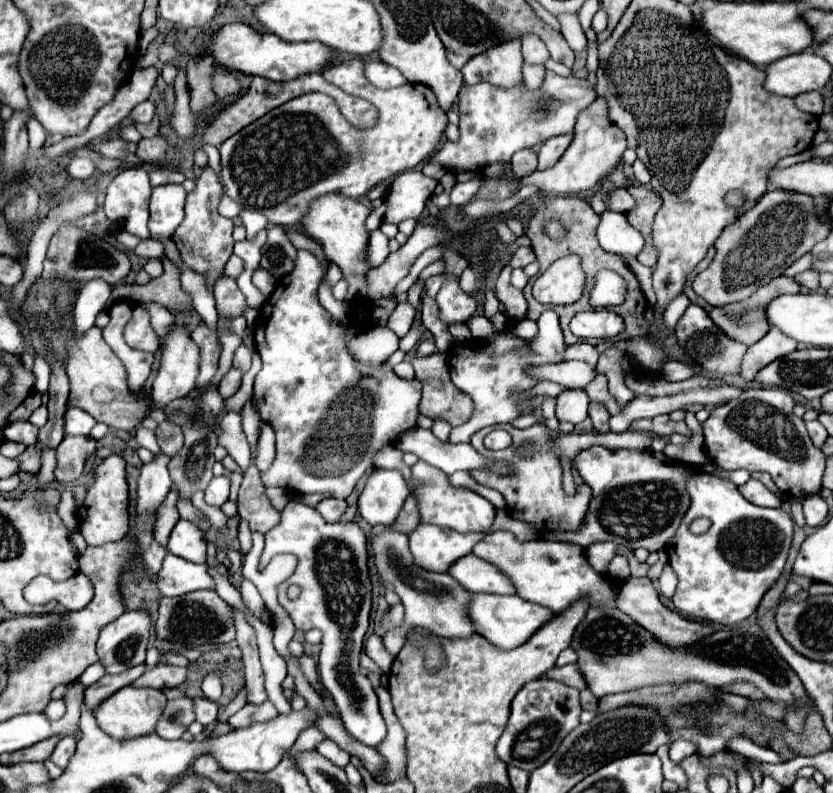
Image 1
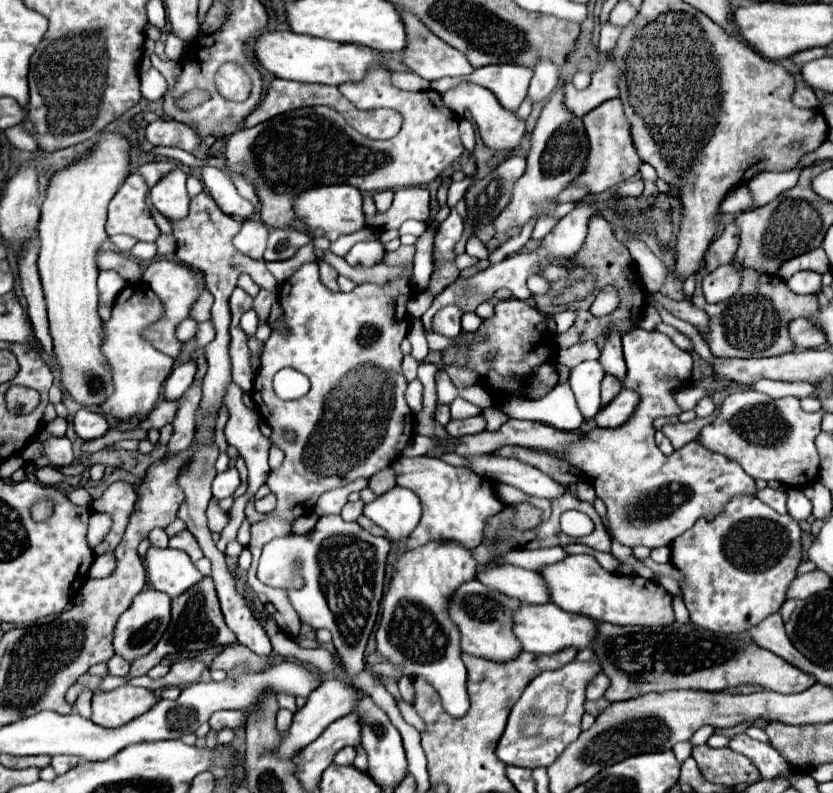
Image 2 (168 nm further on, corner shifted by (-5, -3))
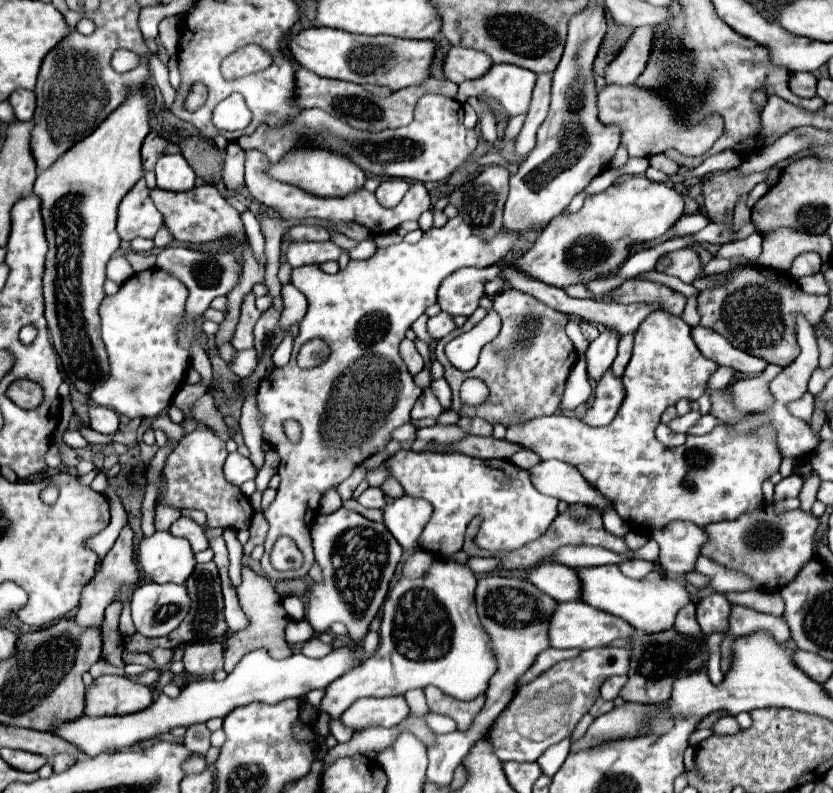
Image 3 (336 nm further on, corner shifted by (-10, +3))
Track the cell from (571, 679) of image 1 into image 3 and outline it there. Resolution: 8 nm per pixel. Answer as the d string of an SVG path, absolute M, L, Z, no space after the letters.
M611 676L601 686L601 698L603 700L615 700L619 696L619 688L627 682L627 676Z

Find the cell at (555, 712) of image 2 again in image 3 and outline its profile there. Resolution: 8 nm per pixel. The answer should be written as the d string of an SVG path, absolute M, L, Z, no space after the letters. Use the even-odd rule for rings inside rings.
M591 648L583 650L579 656L571 660L563 660L531 680L529 684L521 686L511 704L499 714L491 728L491 742L493 750L499 760L517 760L517 762L535 762L549 746L561 742L563 738L571 736L577 722L583 714L589 712L593 702L599 696L599 688L603 680L611 674L627 674L631 654L625 648ZM531 698L541 698L539 704L521 704L533 702Z

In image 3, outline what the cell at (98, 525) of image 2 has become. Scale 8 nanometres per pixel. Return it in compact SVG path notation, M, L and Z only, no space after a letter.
M129 522L121 528L119 532L119 538L113 546L113 550L110 550L105 558L101 562L101 572L97 578L93 578L85 588L83 588L83 594L81 594L81 600L79 600L79 608L77 608L77 616L75 620L79 620L79 624L83 626L101 626L103 622L103 612L105 608L115 600L119 588L123 584L131 584L131 582L137 582L139 580L139 570L137 570L137 564L133 560L133 530L129 526Z

